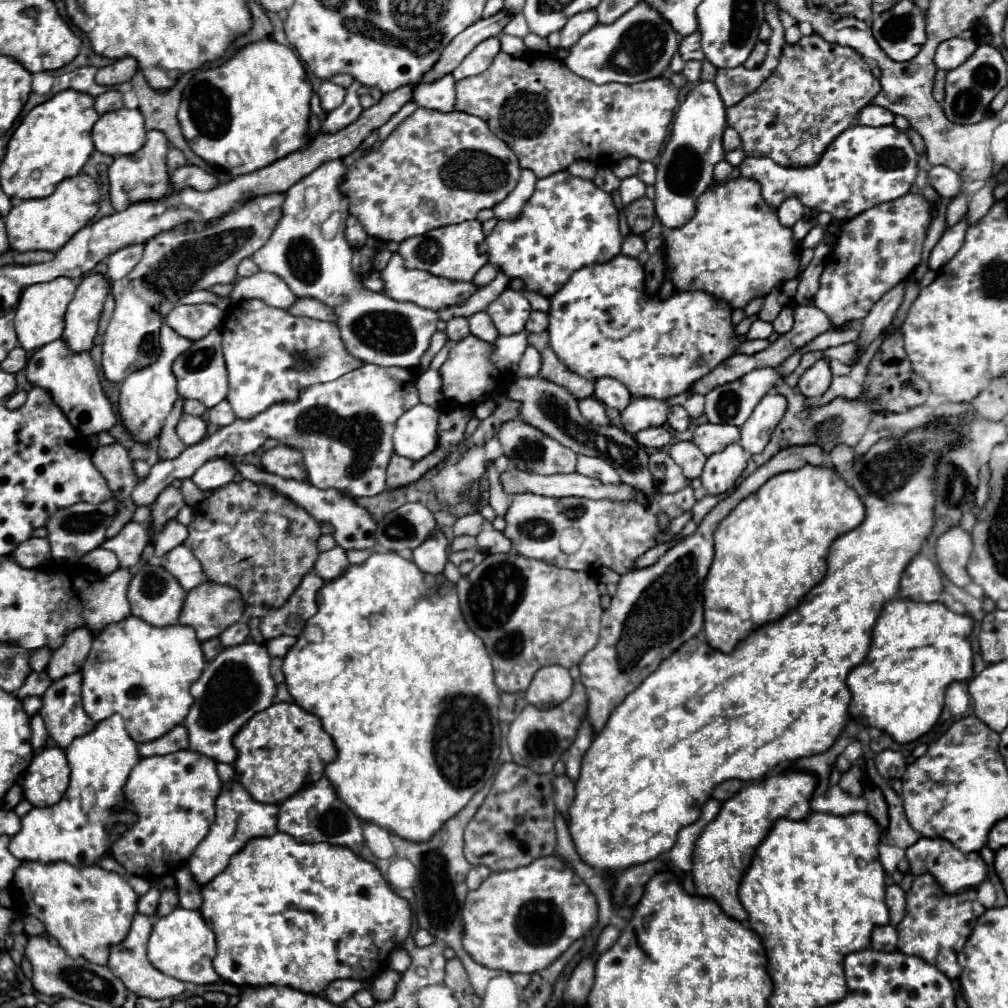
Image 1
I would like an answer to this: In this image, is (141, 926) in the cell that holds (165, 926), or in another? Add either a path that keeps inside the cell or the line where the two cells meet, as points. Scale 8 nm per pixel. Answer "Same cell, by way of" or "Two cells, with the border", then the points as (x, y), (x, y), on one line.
Two cells, with the border (154, 921), (152, 934), (147, 946), (147, 956), (150, 963), (158, 971), (162, 971), (162, 973), (187, 984)

